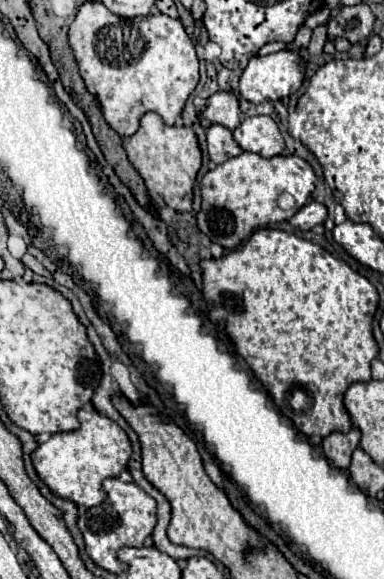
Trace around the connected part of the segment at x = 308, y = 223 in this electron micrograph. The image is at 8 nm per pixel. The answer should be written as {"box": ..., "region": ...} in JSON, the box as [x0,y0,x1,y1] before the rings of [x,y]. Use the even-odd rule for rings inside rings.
{"box":[290,202,328,230],"region":[[[308,202],[306,206],[302,206],[292,218],[290,218],[290,224],[294,228],[300,228],[300,230],[312,230],[314,226],[318,224],[324,224],[328,218],[328,210],[324,204],[318,204],[318,202]]]}

